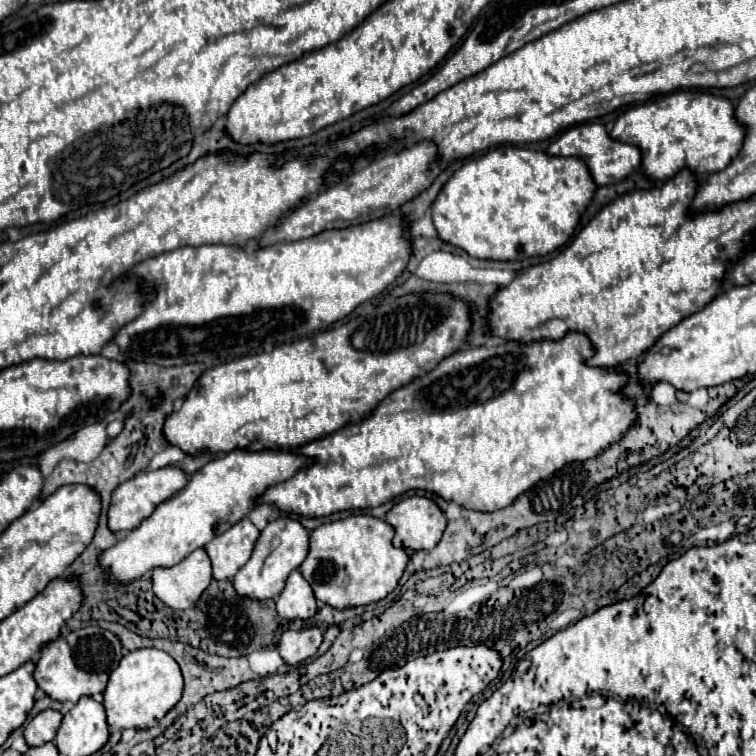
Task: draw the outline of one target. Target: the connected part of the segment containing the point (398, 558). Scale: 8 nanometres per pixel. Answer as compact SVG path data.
M353 514L345 520L321 524L309 536L309 554L299 572L309 580L317 600L333 608L379 602L397 586L409 560L405 550L393 548L391 538L393 528L367 514Z

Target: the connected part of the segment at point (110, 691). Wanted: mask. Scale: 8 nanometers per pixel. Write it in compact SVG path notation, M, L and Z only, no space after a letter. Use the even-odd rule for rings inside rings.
M139 648L127 652L119 666L111 672L109 684L103 692L103 706L107 710L109 726L117 730L125 728L151 728L157 724L181 698L183 676L177 662L163 650Z

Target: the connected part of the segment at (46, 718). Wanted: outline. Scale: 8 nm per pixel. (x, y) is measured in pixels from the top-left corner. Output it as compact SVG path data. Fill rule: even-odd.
M43 710L39 712L25 728L25 740L29 746L41 746L55 738L57 728L61 724L61 712L57 710Z

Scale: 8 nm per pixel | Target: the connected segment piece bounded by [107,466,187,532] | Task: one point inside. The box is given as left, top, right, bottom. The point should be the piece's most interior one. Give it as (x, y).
(134, 500)

